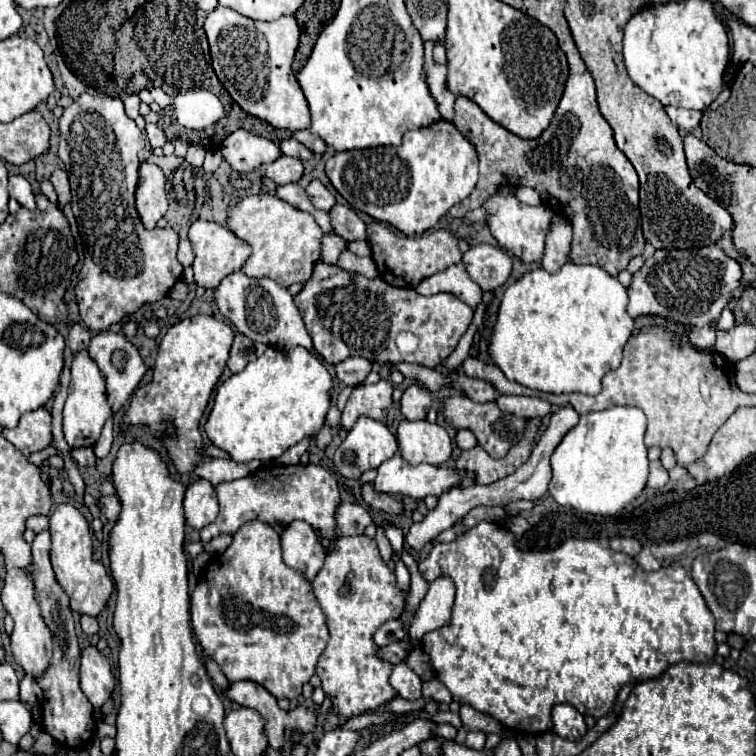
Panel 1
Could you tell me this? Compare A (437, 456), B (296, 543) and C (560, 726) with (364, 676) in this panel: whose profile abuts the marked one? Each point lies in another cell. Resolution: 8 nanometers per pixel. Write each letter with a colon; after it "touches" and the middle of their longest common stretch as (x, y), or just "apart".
A: apart
B: touches (320, 568)
C: apart

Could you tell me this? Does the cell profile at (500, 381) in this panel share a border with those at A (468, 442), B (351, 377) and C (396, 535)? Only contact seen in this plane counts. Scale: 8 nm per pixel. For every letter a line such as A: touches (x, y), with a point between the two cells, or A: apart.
A: apart
B: apart
C: apart

